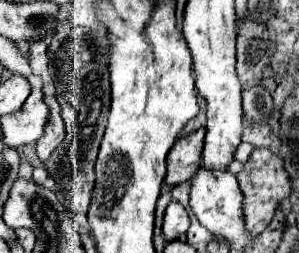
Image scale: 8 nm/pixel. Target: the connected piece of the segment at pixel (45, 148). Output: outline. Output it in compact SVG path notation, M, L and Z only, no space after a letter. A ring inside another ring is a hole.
M46 95L44 103L50 109L50 117L48 117L48 125L44 127L44 135L38 141L38 157L42 161L46 161L50 157L50 153L62 143L64 139L64 121L60 117L60 105L56 103L54 95Z

